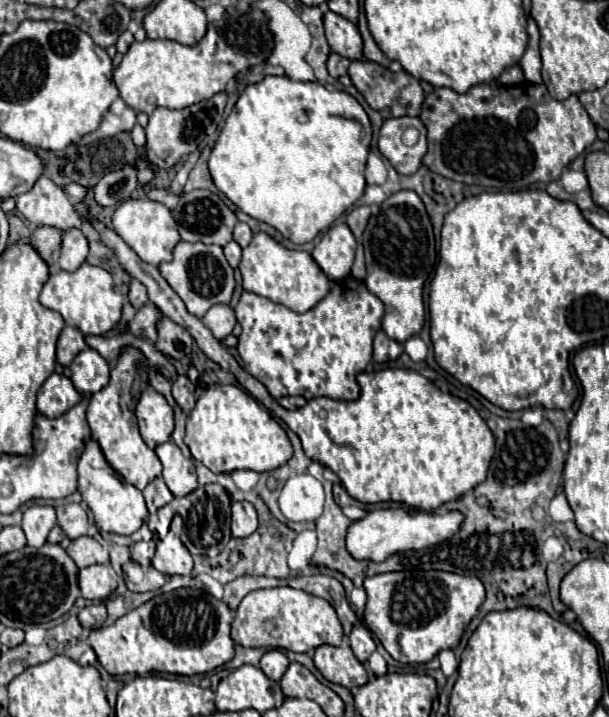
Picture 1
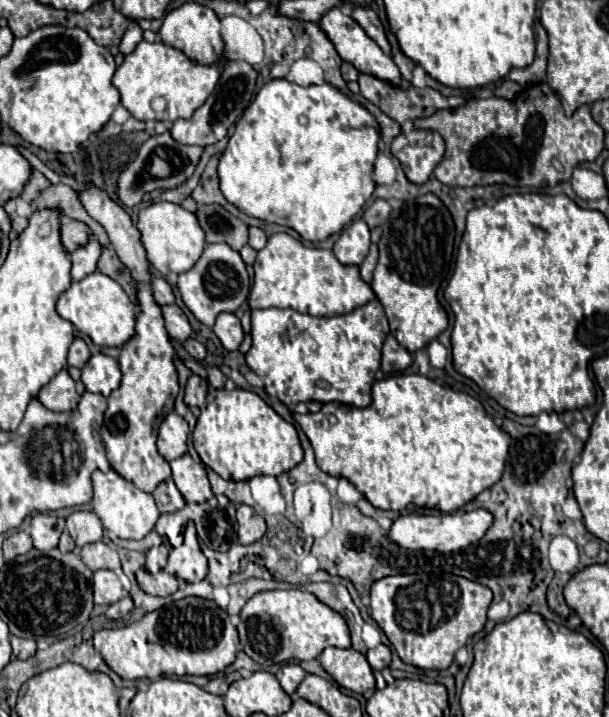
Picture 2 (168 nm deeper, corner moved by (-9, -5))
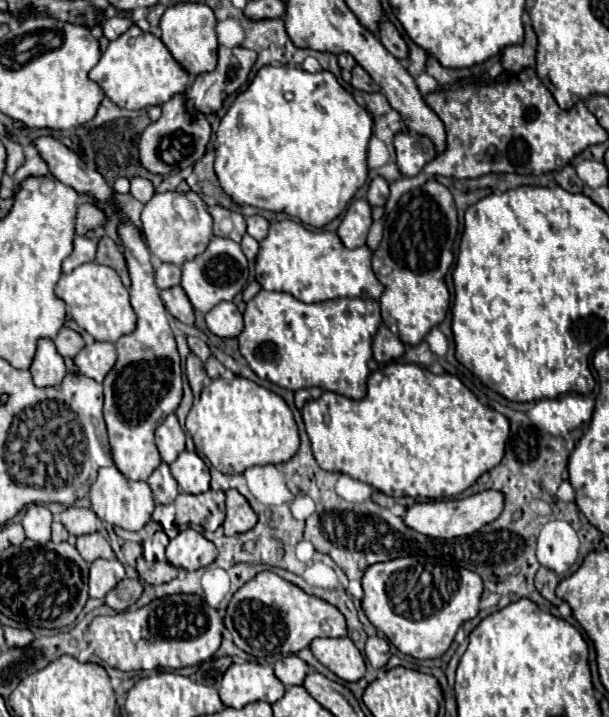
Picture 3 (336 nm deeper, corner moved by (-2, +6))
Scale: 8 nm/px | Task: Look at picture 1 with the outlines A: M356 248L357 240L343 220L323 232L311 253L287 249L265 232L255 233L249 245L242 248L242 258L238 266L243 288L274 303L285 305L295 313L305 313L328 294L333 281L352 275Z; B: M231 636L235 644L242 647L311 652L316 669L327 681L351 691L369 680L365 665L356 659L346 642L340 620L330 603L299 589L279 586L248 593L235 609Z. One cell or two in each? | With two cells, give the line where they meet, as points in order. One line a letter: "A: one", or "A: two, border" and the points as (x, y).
A: two, border (311, 253), (310, 256), (315, 264), (332, 281)
B: two, border (345, 640), (338, 645), (320, 644), (313, 653)

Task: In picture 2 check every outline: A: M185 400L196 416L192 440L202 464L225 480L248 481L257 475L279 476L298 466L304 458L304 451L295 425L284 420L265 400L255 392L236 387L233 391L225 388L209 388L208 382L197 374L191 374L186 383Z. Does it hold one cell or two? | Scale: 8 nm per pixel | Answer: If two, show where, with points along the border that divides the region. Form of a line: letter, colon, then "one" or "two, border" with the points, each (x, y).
A: two, border (209, 388), (204, 403), (197, 417)

